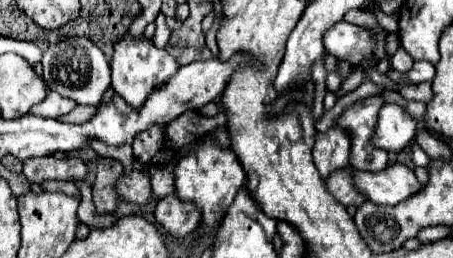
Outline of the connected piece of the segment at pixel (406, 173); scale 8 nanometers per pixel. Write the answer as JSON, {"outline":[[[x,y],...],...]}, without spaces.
{"outline":[[[400,163],[390,165],[378,173],[366,173],[354,167],[346,167],[346,171],[350,173],[358,193],[362,193],[368,201],[374,201],[376,205],[396,205],[422,187],[414,177],[414,171]]]}

